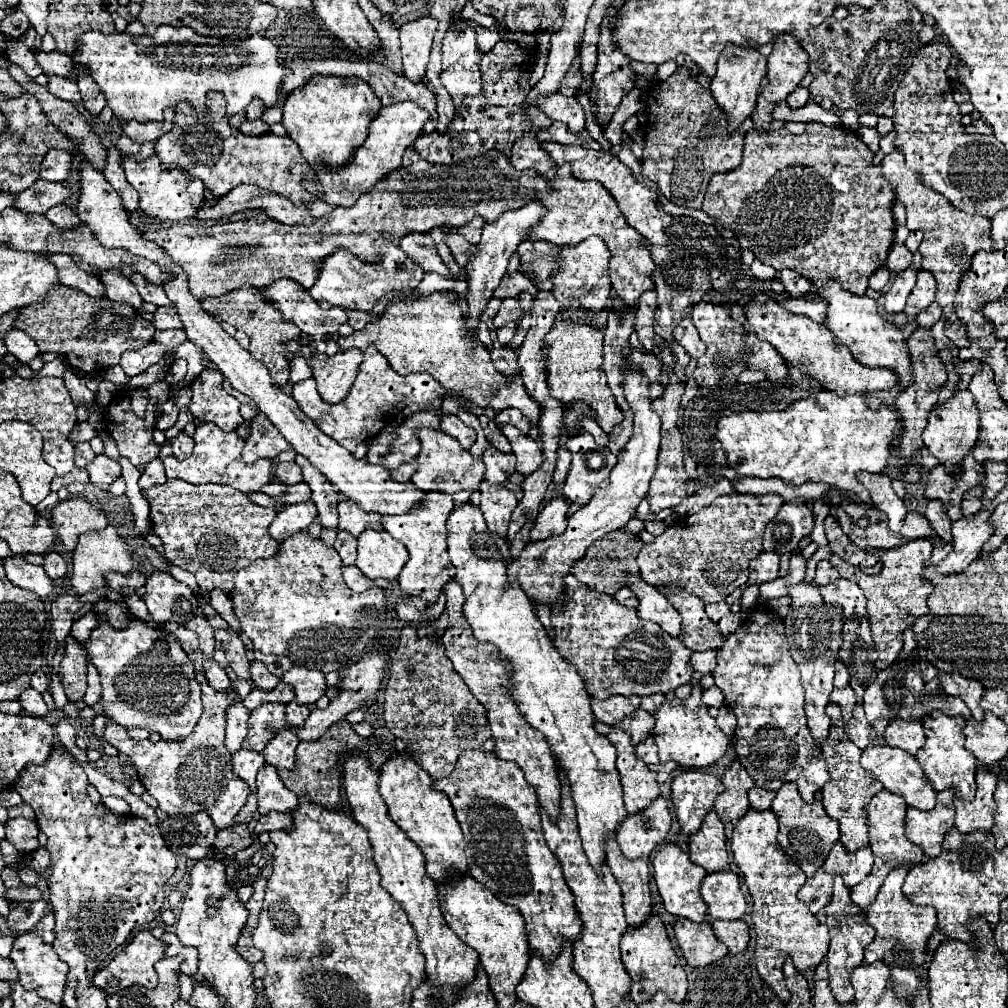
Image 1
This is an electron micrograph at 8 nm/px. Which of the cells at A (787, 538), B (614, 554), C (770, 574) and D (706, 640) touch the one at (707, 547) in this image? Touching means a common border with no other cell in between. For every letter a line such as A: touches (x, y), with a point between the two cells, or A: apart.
A: touches (766, 526)
B: touches (636, 558)
C: touches (749, 563)
D: touches (689, 592)

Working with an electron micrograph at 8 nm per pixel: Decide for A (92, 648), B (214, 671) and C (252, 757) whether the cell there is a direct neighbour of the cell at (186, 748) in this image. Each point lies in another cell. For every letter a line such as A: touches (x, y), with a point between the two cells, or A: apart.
A: touches (199, 686)
B: touches (207, 679)
C: touches (238, 774)

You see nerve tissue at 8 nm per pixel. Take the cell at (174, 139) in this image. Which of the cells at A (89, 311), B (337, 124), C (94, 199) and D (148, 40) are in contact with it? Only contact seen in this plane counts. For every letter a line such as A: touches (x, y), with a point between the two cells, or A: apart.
A: apart
B: touches (301, 153)
C: apart
D: touches (206, 103)

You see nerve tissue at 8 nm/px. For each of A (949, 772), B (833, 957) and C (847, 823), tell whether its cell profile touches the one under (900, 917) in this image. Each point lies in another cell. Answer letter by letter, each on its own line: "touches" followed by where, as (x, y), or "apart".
A: apart
B: touches (874, 936)
C: apart

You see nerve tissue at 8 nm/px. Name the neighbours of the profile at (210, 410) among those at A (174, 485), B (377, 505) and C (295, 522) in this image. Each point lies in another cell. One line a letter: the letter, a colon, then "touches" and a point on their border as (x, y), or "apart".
A: apart
B: touches (221, 372)
C: apart

